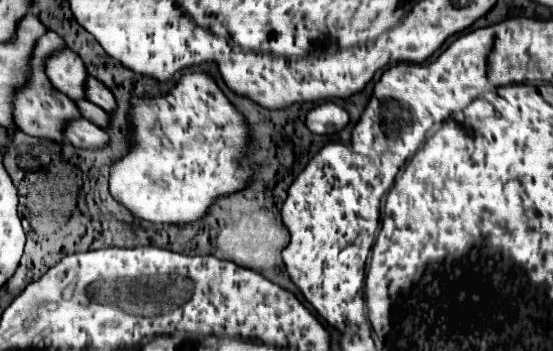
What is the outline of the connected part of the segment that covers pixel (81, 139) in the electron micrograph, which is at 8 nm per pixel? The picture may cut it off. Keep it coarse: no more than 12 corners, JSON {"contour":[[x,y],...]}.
{"contour":[[88,119],[72,121],[66,139],[76,149],[104,149],[110,137]]}

